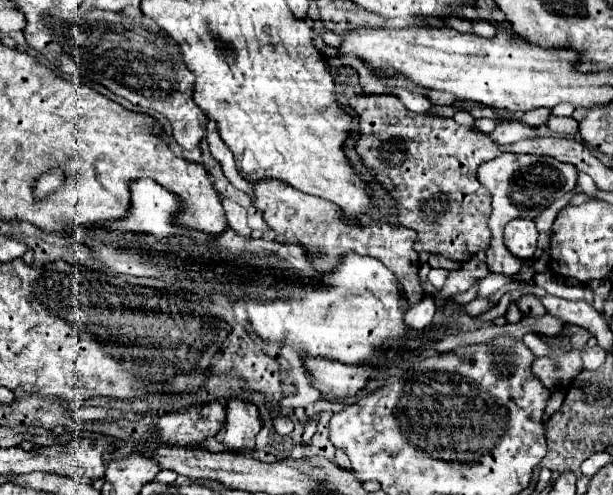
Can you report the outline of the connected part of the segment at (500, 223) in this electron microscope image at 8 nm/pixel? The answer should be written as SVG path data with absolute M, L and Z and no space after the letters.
M500 154L494 160L484 162L478 168L478 172L476 172L478 182L482 186L486 186L492 194L492 216L488 220L492 240L490 240L488 250L486 250L486 264L488 264L490 272L510 276L510 274L516 274L520 270L520 266L532 266L539 273L547 270L549 256L546 253L538 260L532 258L514 260L514 256L510 256L510 252L506 252L506 248L504 248L502 232L510 220L536 218L554 200L572 192L572 188L576 186L576 174L578 174L578 170L572 164L564 164L558 160L556 162L544 162L544 158L536 158L536 156L510 156L510 154Z

